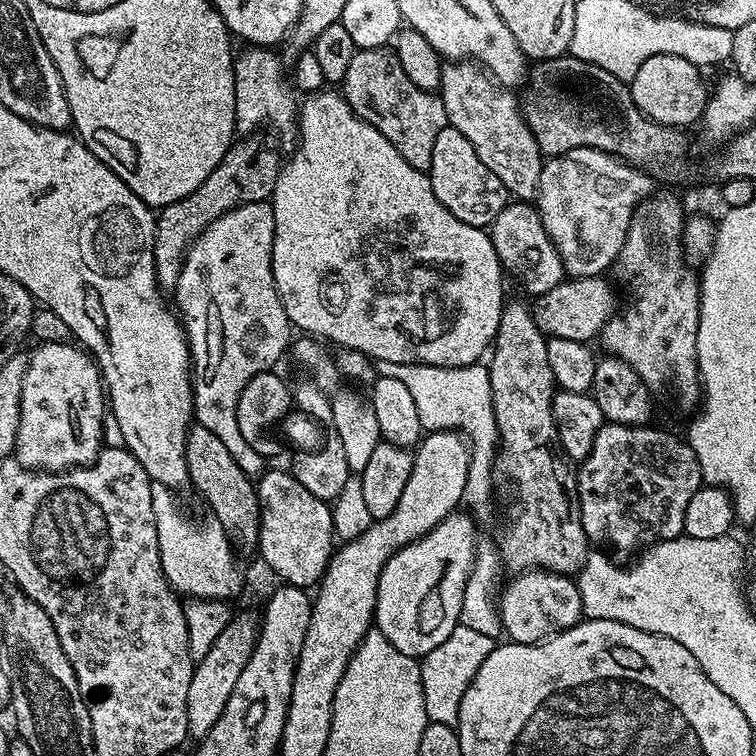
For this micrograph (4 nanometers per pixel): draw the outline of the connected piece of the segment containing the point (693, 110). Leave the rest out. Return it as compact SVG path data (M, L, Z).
M655 56L646 58L642 66L638 66L638 74L630 82L632 100L644 116L650 117L659 124L668 124L677 130L683 124L692 124L701 119L704 107L708 104L709 89L704 89L701 69L696 68L686 58L677 56Z

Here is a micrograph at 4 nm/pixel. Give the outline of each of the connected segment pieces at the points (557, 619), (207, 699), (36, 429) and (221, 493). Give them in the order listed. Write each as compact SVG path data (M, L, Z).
M526 571L515 573L512 581L499 593L498 609L501 618L503 635L514 644L540 644L552 636L564 632L579 624L584 616L582 596L579 593L577 581L572 576L563 576L561 572Z
M237 611L232 621L218 634L214 646L206 653L206 658L195 661L190 678L190 694L186 696L186 722L188 734L193 741L205 740L214 730L214 722L222 718L222 710L226 710L226 702L230 702L230 694L234 694L234 686L238 686L238 677L246 670L246 662L250 662L250 654L258 642L260 633L260 616L252 612Z
M41 343L36 347L40 348L31 349L26 378L22 382L22 406L15 459L30 470L41 472L66 472L70 468L83 468L95 460L105 443L106 389L100 370L96 367L95 359L75 343Z
M193 423L189 427L184 453L186 454L186 470L191 487L196 487L204 495L205 502L212 507L211 515L221 523L226 538L229 539L235 551L240 554L243 552L255 553L260 543L260 503L253 477L244 473L242 466L238 466L238 462L234 462L230 450L226 450L226 445L212 431L206 430L206 426L201 424Z

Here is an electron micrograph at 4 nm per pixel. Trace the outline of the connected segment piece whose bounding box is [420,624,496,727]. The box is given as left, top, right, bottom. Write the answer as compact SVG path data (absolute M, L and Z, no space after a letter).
M457 624L450 632L450 637L436 646L430 654L421 657L420 673L423 680L423 702L426 703L426 714L433 724L455 727L460 720L462 698L473 681L478 667L496 647L495 639L479 631Z

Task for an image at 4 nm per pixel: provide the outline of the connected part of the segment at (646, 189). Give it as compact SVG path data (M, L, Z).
M579 148L543 161L534 203L569 277L598 276L619 259L632 215L653 195L647 171L602 150Z

